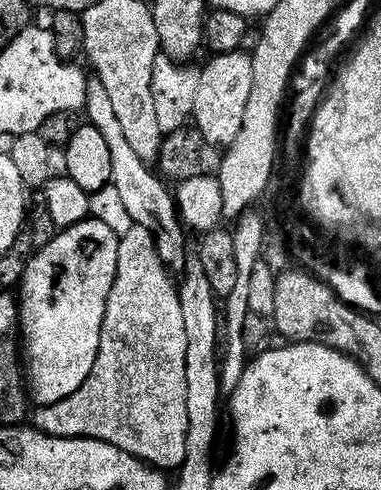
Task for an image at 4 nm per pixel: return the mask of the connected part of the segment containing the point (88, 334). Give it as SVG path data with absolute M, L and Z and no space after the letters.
M67 176L55 178L48 180L42 195L53 224L68 229L29 259L18 289L26 388L31 403L42 408L70 398L90 378L120 253L118 236L105 222L89 218L89 193Z

